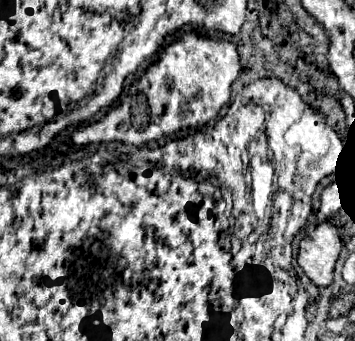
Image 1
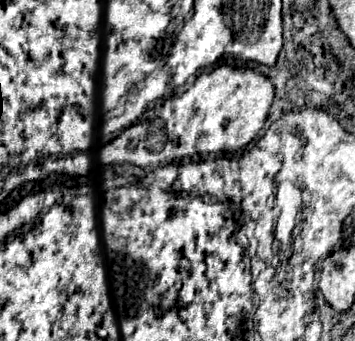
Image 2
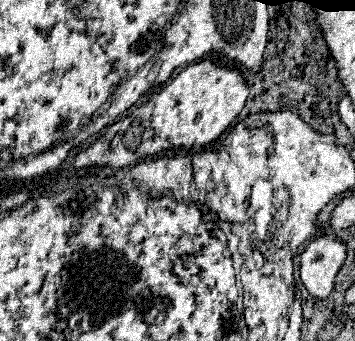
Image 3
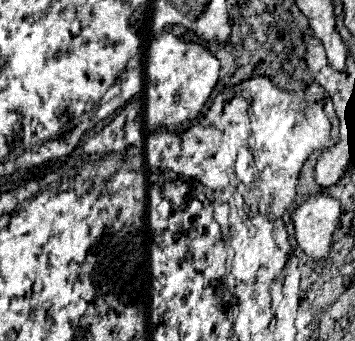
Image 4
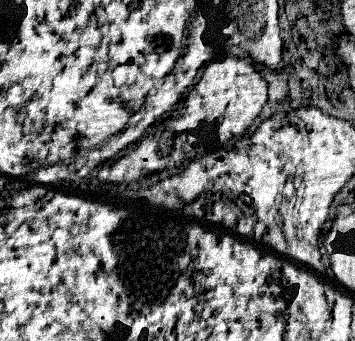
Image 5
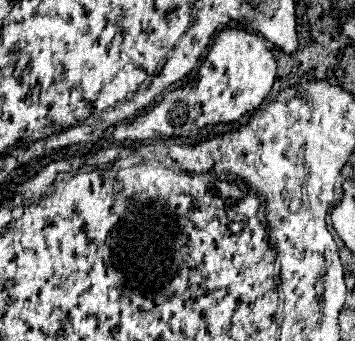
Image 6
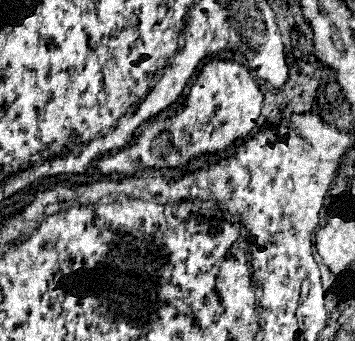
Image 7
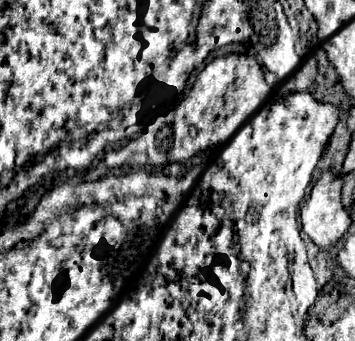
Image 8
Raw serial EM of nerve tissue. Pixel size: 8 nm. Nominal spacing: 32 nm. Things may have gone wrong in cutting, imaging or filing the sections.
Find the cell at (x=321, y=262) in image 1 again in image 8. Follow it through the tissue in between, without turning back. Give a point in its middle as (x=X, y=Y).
(x=324, y=221)

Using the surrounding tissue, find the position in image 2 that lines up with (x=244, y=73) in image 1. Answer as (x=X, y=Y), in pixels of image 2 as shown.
(x=279, y=101)

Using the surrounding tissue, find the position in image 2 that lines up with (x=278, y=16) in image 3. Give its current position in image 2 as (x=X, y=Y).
(x=295, y=15)

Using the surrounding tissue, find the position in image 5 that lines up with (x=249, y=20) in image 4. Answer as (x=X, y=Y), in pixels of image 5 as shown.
(x=295, y=37)

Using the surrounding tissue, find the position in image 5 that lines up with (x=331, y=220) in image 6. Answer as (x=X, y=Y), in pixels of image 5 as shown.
(x=323, y=245)

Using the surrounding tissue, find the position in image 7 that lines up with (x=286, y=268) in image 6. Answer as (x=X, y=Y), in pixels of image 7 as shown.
(x=268, y=296)

